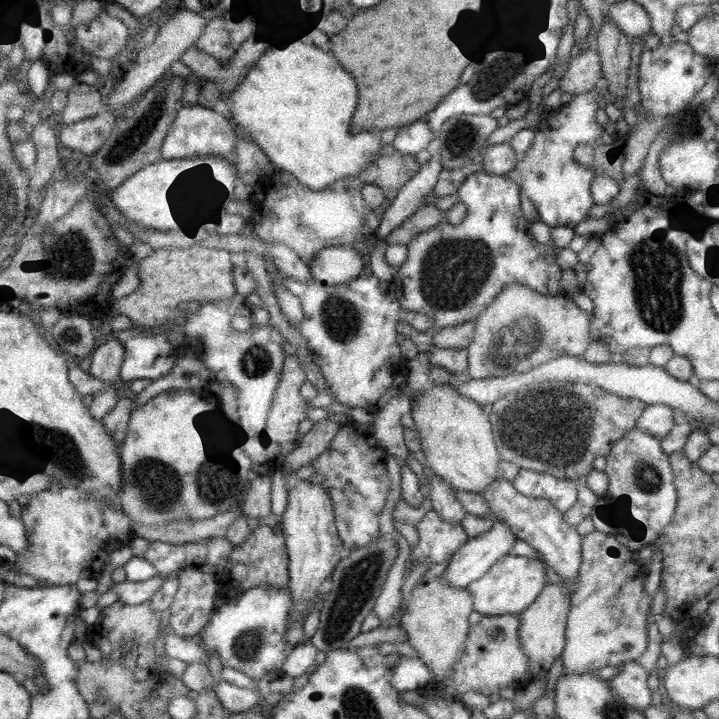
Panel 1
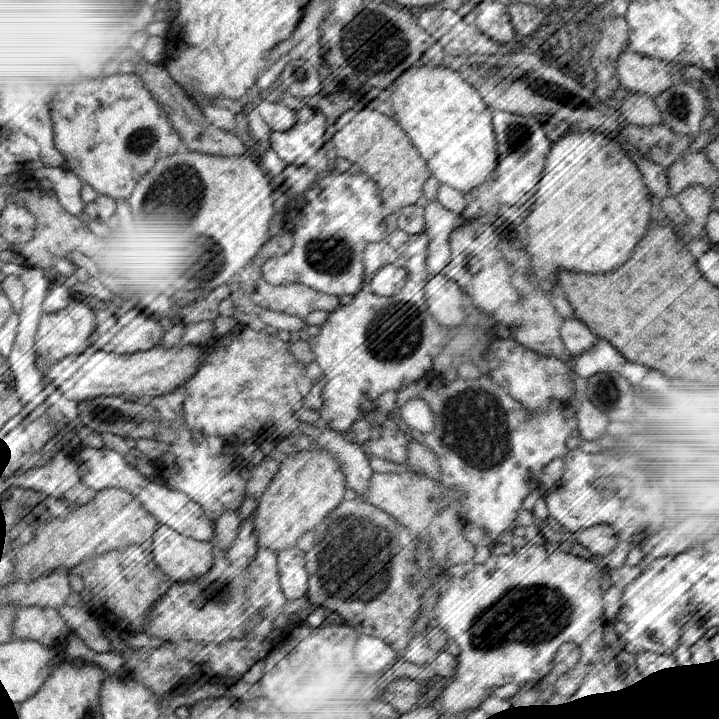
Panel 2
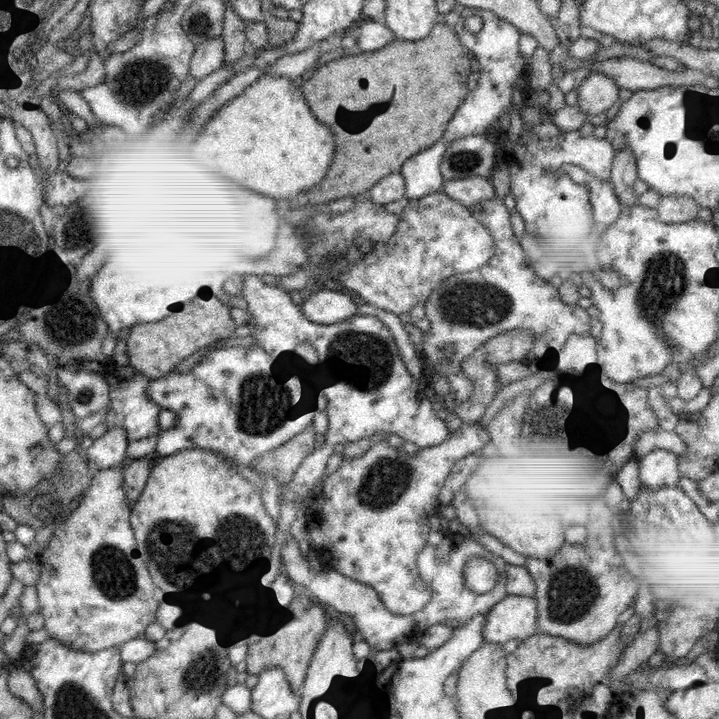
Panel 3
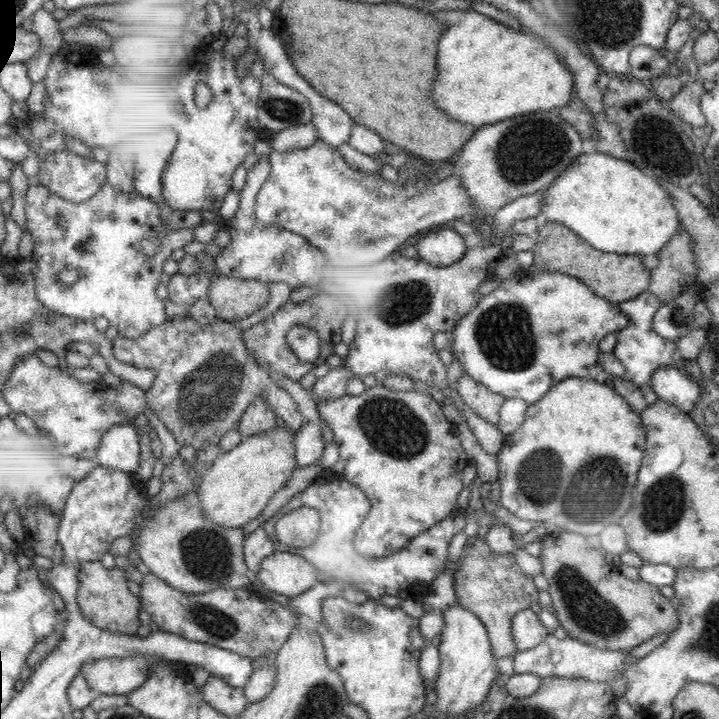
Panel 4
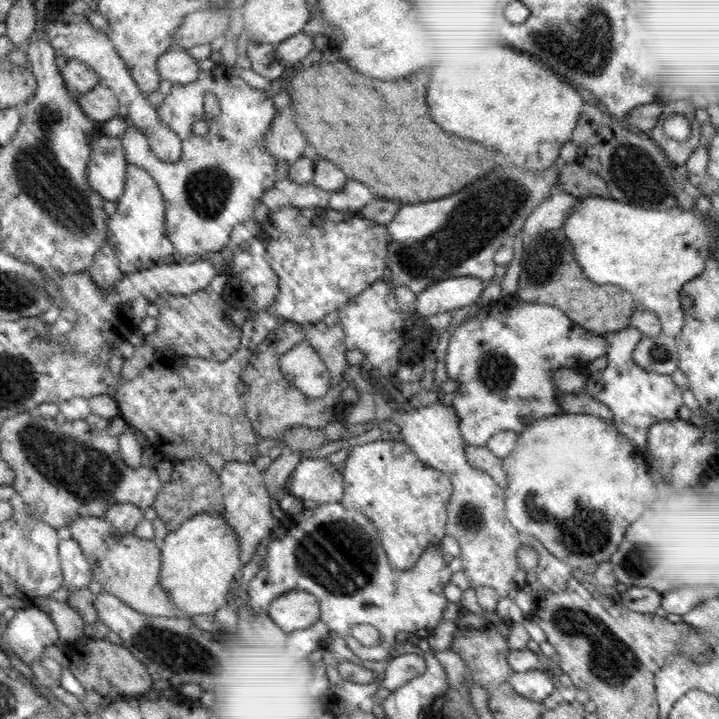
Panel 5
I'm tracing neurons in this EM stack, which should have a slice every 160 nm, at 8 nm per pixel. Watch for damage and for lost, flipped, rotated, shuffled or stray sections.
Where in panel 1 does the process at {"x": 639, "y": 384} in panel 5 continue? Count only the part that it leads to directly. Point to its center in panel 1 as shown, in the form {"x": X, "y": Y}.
{"x": 148, "y": 358}

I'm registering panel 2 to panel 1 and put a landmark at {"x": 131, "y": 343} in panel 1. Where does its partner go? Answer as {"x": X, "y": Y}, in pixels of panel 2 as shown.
{"x": 309, "y": 137}

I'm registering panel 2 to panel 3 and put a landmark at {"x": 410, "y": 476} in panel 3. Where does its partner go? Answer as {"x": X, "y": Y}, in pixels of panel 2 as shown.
{"x": 296, "y": 408}

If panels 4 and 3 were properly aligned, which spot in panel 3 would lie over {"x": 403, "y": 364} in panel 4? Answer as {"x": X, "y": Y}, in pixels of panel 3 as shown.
{"x": 363, "y": 420}

